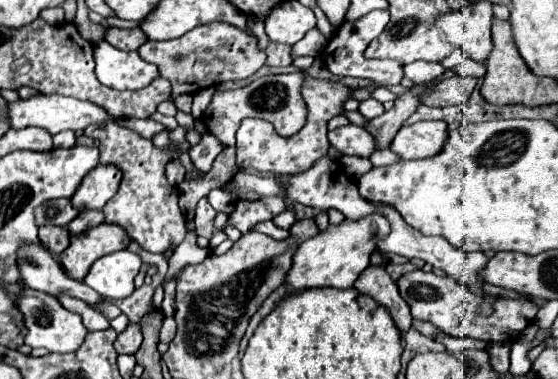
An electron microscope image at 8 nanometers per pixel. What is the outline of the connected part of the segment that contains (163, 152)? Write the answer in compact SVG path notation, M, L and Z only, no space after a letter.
M119 123L105 125L103 129L87 129L87 137L99 141L99 163L117 165L123 173L119 191L103 207L105 223L115 223L127 231L127 235L137 241L143 249L151 253L165 253L169 247L177 247L187 231L187 221L179 209L179 189L171 187L165 175L167 163L173 159L173 149L187 141L187 129L177 127L169 133L171 145L165 149L155 147L149 139L141 137L133 129L121 127Z

